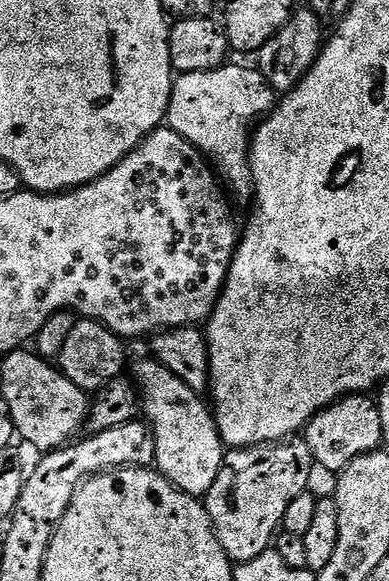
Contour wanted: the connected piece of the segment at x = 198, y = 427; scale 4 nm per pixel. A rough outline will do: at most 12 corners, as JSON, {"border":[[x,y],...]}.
{"border":[[154,358],[136,364],[155,471],[207,496],[226,455],[209,405]]}

